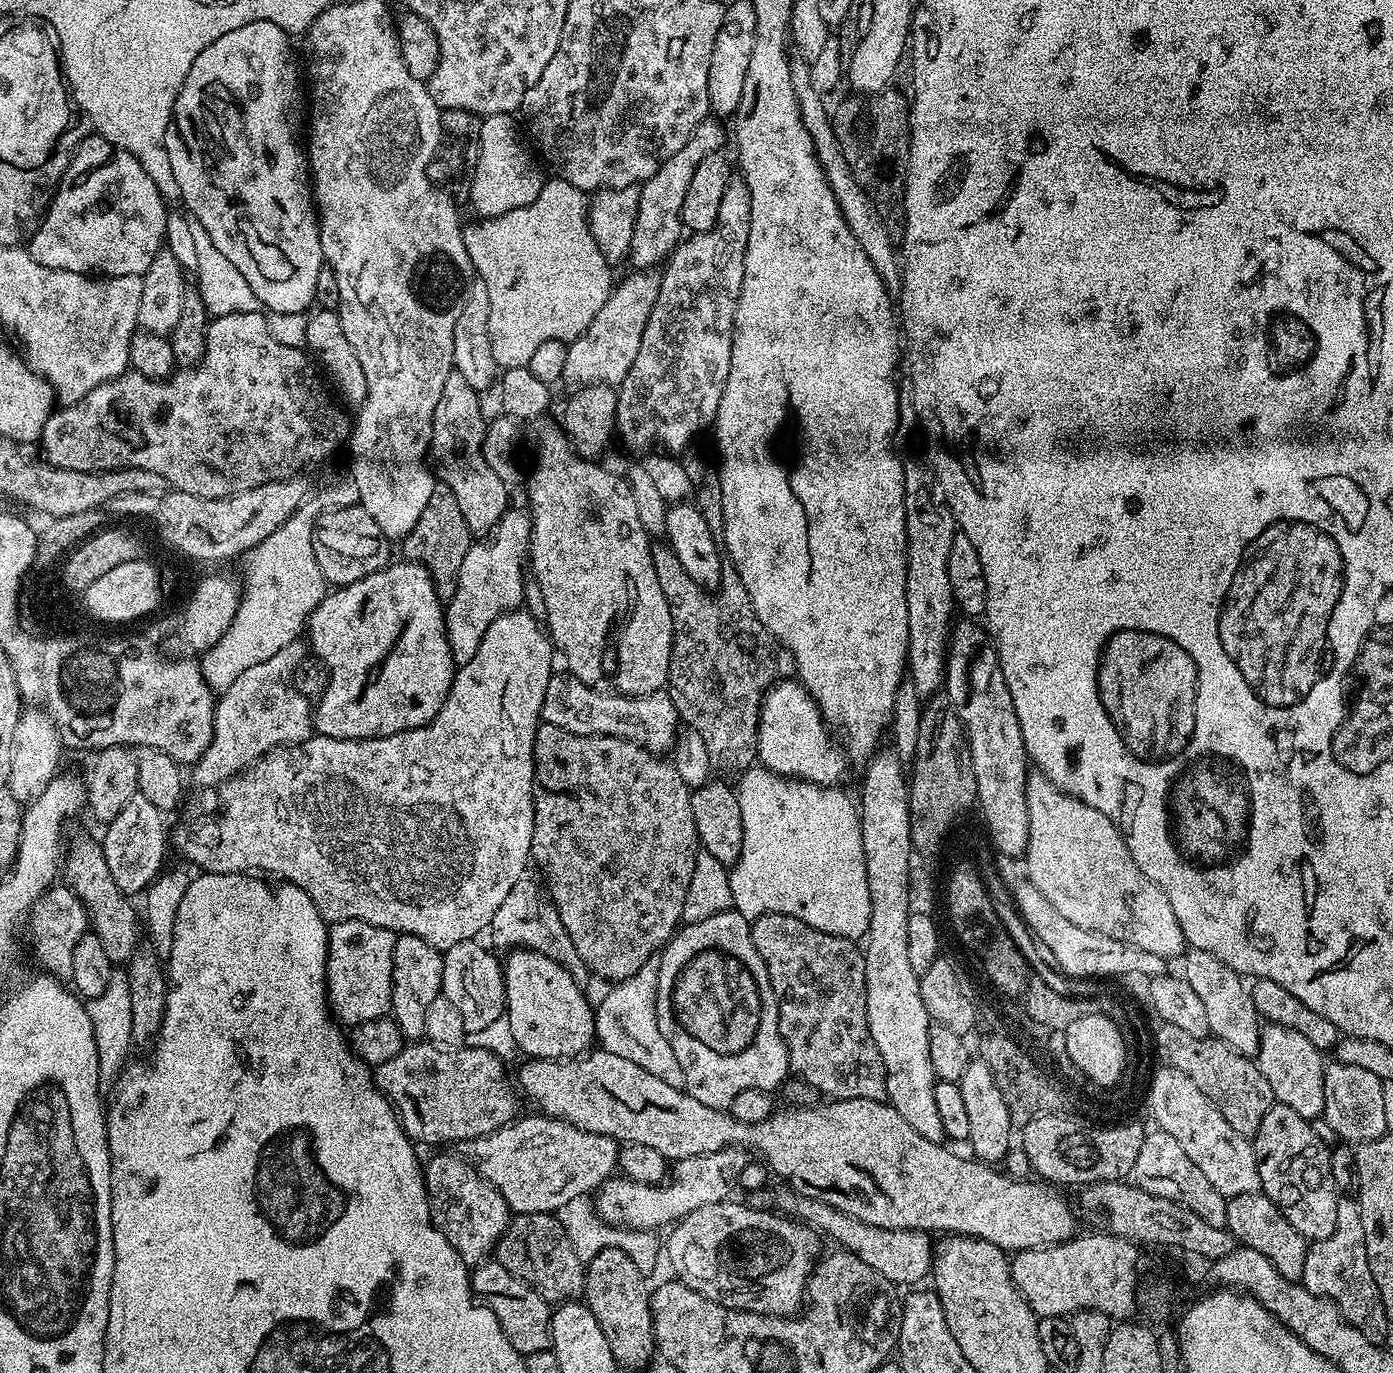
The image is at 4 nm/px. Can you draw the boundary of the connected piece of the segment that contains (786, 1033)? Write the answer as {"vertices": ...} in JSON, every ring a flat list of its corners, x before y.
{"vertices":[[767,912,764,916,751,921,754,950,762,954,762,962,770,974,770,986,774,986,778,1006,778,1030,784,1039,788,1051,788,1066,793,1073,800,1075,799,1079,807,1084,809,1089,825,1092,825,1097,834,1100,849,1100,862,1098,863,1100,884,1100,886,1097,886,1070,882,1066,882,1054,878,1054,878,1046,874,1046,874,1038,870,1038,870,1026,866,1022,866,962,861,945,854,940,847,940,844,936,826,934,806,922,793,916]]}

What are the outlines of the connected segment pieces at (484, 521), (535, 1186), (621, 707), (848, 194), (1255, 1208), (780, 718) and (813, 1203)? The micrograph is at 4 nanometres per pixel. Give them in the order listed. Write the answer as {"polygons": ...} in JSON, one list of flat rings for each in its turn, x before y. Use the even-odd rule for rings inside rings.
{"polygons":[[[455,370,450,373,442,386,442,398,438,398,438,406,434,406,430,445,435,475,439,483,454,490,454,498,458,498,458,507,462,509,462,518,466,518,466,526,476,538,487,537,510,506,510,488,494,474,483,457,486,419,480,398,481,393,472,389,462,374]],[[521,1115,506,1127,466,1144,472,1167,498,1189,513,1213,556,1214,572,1199,595,1193,617,1171,621,1145,614,1137,582,1130,554,1116,531,1115]],[[564,670,557,671,550,678,546,698,542,698,540,718,543,723,558,726,570,734,622,738,657,754,671,753,678,735,676,707,667,691,651,692,645,696,621,696,611,690,584,684]],[[796,54,789,55,790,82,794,86,794,98,798,102,798,110,802,122,806,126,806,134,810,134,812,145,816,147,816,157,830,182,830,190,834,190,834,198,838,202,840,212,846,218,850,226,850,234,858,238,858,246,866,250,866,256,870,258,870,264,882,278,882,282,888,287,889,293,896,294,900,291,900,277,902,264,898,259,898,248,892,245,890,225,878,214,878,210,872,205,872,199,862,190,862,186,854,178,850,166,846,162,846,154,842,154,842,146,836,137,833,117,830,108,824,105,825,97,818,90,814,90,814,82,810,82,810,64,807,59]],[[1263,1192,1231,1197,1226,1206,1226,1227,1243,1247,1258,1250,1258,1254,1266,1254,1266,1258,1274,1262,1278,1272,1287,1280,1303,1281,1309,1241,1302,1234,1298,1234,1294,1226,1290,1226,1282,1210,1278,1210,1274,1201]],[[789,678,775,684,764,696,764,705,760,708,760,746,758,760,765,768,798,780,805,780,811,784,836,786,844,776,844,764,846,765,846,753,839,743,832,741,833,733,829,725,824,723,820,715,820,708,816,705,816,699,808,695,804,685,795,679]],[[785,1188,774,1192,769,1196,771,1192,761,1190,758,1192,751,1193,748,1198,749,1204,754,1208,769,1209,772,1207,777,1213,786,1215,790,1218,794,1217,801,1223,810,1225,813,1229,829,1234,829,1236,839,1244,841,1249,847,1252,855,1254,856,1257,862,1259,868,1266,872,1266,874,1270,877,1270,884,1278,890,1281,892,1284,897,1286,903,1286,903,1284,912,1284,908,1286,914,1286,914,1284,924,1279,929,1275,932,1266,932,1257,934,1255,934,1246,931,1235,924,1231,916,1231,913,1229,902,1229,902,1230,890,1230,889,1228,872,1226,870,1223,864,1223,861,1219,854,1218,852,1215,846,1215,845,1212,837,1210,830,1206,828,1203,818,1202,816,1199,810,1199,808,1196,802,1196,796,1193,791,1188]]]}

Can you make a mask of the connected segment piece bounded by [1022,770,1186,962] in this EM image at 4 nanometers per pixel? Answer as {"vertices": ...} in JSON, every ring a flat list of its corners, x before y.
{"vertices":[[1038,770,1028,777,1026,806,1030,818,1028,849,1022,857,1022,863,1028,867,1026,880,1033,883,1067,921,1084,930,1110,935,1119,942,1156,954,1167,962,1172,962,1176,955,1177,959,1185,951,1182,926,1178,926,1178,918,1174,918,1174,910,1170,910,1166,894,1162,894,1158,885,1138,870,1138,862,1130,858,1130,850,1113,820,1094,810,1094,806,1082,802,1079,796,1057,788]]}

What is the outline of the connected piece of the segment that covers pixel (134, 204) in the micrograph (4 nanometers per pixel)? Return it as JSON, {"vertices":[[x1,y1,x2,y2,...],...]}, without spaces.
{"vertices":[[89,134,72,153,72,160,45,211,39,228,32,233,27,245,34,262,54,270,70,270,105,276,141,276,163,247,166,235,166,200,128,151,114,146,105,136]]}

